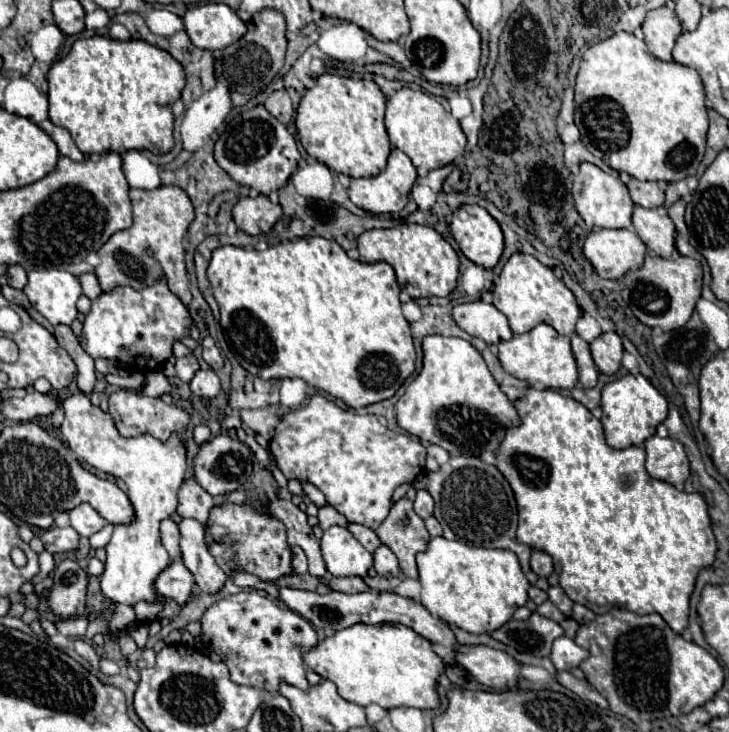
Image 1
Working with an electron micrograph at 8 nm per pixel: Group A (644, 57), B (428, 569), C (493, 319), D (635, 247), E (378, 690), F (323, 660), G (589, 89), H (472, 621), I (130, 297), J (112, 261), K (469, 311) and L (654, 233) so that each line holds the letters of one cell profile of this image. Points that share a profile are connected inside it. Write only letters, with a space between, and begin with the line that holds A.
A G
B H
C K
D
E F
I
J
L

